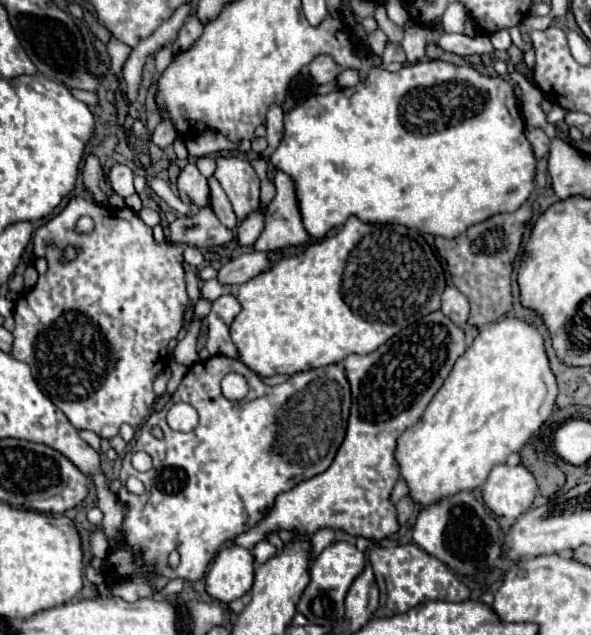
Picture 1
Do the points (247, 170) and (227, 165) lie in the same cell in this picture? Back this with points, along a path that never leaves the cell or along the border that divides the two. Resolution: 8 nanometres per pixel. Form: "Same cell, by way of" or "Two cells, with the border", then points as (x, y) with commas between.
Same cell, by way of (246, 177)

